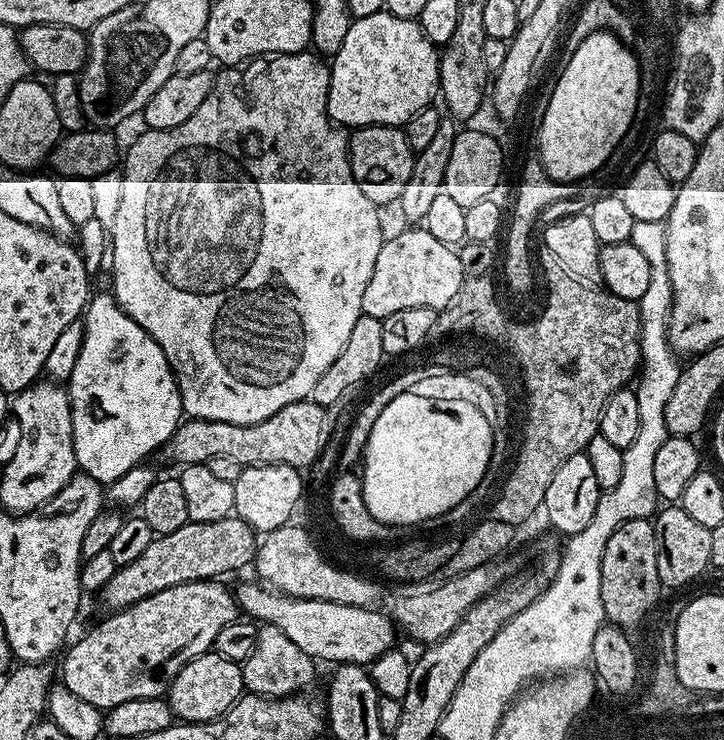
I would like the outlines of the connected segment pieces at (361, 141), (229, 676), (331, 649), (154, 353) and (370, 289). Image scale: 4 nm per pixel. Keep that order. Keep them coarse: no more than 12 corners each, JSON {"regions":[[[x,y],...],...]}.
{"regions":[[[399,127],[357,128],[354,182],[377,206],[395,205],[414,153]],[[215,650],[168,686],[177,721],[207,724],[245,695],[241,665]],[[263,583],[239,611],[313,661],[371,666],[394,648],[387,612],[297,600]],[[93,295],[66,381],[74,454],[107,486],[184,407],[162,346]],[[423,226],[389,235],[362,313],[444,308],[466,277]]]}

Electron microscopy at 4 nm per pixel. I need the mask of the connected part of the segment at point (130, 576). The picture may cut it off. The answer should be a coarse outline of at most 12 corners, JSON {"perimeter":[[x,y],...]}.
{"perimeter":[[235,514],[189,522],[121,564],[109,613],[253,563],[257,533]]}

